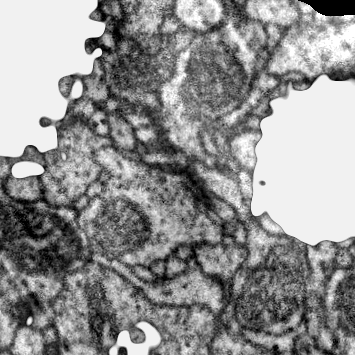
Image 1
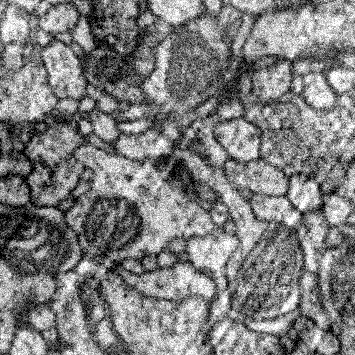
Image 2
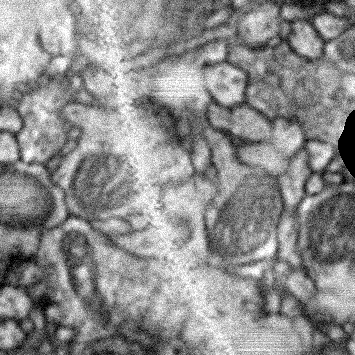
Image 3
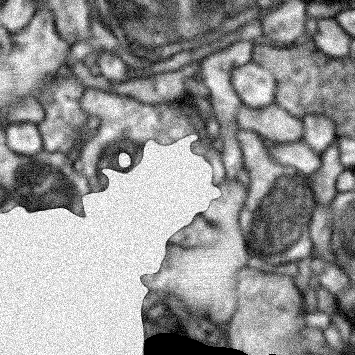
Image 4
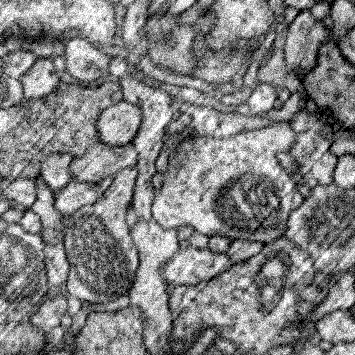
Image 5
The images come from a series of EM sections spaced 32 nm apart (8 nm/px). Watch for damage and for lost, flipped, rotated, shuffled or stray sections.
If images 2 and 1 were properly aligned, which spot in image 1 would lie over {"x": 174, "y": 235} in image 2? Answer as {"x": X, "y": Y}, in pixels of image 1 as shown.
{"x": 183, "y": 244}

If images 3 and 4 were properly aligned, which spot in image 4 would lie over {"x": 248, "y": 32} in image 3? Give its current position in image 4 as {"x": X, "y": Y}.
{"x": 273, "y": 32}

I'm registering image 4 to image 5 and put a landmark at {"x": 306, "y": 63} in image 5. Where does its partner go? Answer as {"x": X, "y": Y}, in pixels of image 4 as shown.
{"x": 66, "y": 30}

